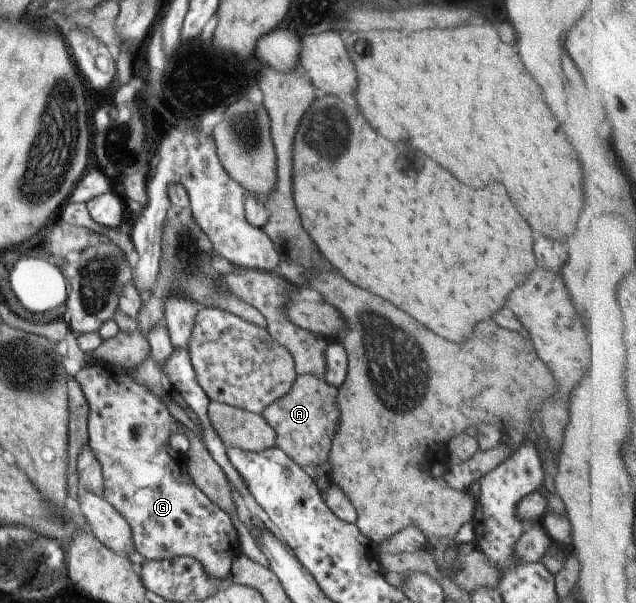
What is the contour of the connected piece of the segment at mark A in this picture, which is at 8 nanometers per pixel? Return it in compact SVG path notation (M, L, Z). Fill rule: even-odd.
M298 375L291 390L261 412L261 416L277 434L275 446L281 448L295 464L299 464L313 483L315 478L328 481L331 478L329 452L341 420L337 395L338 387L330 385L326 380L319 380L317 376Z

